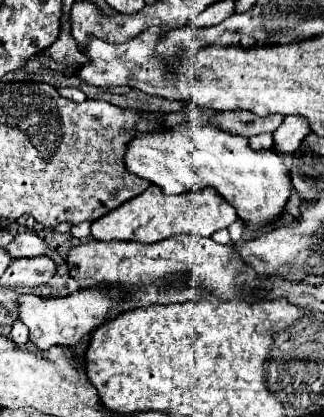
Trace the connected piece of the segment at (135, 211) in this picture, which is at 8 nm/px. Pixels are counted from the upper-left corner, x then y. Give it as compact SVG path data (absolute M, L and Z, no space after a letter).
M152 185L142 195L126 201L118 209L110 211L102 219L92 223L92 237L98 241L140 241L140 243L156 243L168 239L172 235L188 233L188 235L202 235L210 237L214 231L226 229L230 223L238 219L234 207L218 195L218 191L202 189L196 193L182 193L182 195L164 195L160 187Z

